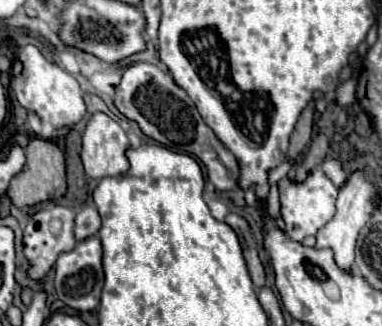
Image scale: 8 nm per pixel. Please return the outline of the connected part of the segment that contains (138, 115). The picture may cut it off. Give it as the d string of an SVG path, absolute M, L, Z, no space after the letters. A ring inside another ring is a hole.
M136 63L130 65L124 75L122 83L116 87L114 103L122 115L136 121L144 135L152 137L160 145L178 151L178 153L192 153L198 157L206 169L208 177L214 183L216 191L232 191L238 187L240 179L240 165L236 157L228 151L228 147L214 135L214 131L200 119L194 103L186 95L186 91L176 85L170 73L160 71L156 65L150 63Z

